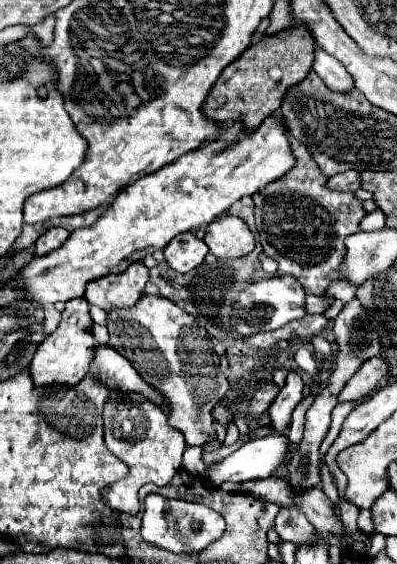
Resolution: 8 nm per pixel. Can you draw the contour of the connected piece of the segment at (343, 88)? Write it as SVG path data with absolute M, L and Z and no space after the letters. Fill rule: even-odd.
M316 48L312 68L322 78L322 82L334 92L346 94L354 88L354 78L348 74L346 66L342 66L342 62L338 62L334 56L326 54L322 48Z

